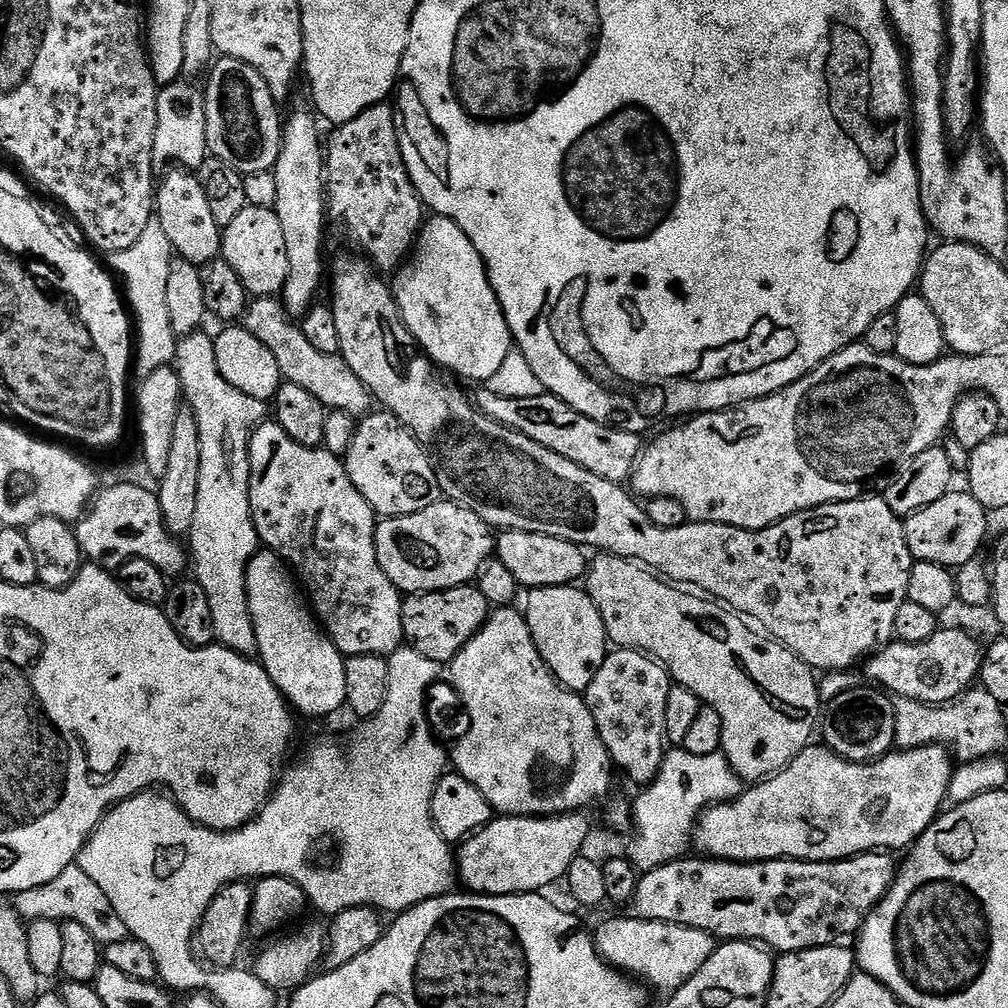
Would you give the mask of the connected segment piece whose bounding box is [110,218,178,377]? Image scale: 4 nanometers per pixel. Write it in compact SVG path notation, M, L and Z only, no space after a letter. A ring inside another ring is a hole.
M153 218L142 230L142 238L130 246L130 250L111 253L111 271L128 287L126 300L134 317L134 332L138 337L138 347L134 352L134 368L140 371L141 377L154 374L154 370L167 368L176 359L176 341L170 326L170 310L166 310L166 278L170 278L174 253L166 230L162 230L159 218ZM129 300L129 301L128 301ZM132 303L132 308L131 304ZM136 315L136 316L135 316Z

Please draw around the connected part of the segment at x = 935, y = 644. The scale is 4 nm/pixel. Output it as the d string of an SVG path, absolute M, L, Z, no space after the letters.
M941 627L930 638L926 638L926 642L893 642L884 645L879 652L868 657L866 676L873 685L879 686L893 697L901 696L914 702L939 706L956 700L977 683L984 653L985 649L982 644L980 648L979 642L970 633L963 632L960 628Z

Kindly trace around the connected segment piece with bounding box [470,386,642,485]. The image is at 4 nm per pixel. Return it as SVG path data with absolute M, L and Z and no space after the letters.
M487 386L477 388L480 389L471 393L470 399L482 414L494 418L494 422L512 428L518 434L526 434L526 438L538 442L538 446L562 454L562 458L582 466L582 470L590 470L590 474L598 474L598 478L606 478L606 482L623 485L631 481L642 451L641 437L637 433L594 422L586 418L586 414L578 414L578 410L571 408L565 400L551 394L538 398L502 398L495 396Z

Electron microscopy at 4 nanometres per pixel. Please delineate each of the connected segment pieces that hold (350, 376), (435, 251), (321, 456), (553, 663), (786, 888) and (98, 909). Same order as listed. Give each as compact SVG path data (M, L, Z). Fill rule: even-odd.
M256 298L249 303L244 312L242 327L250 330L258 342L262 342L270 349L270 354L278 361L278 370L287 383L302 386L309 394L314 394L318 402L326 410L344 412L355 418L363 418L373 411L374 397L368 387L346 366L346 362L339 354L327 356L322 350L314 350L310 342L306 342L303 327L295 319L289 317L283 303L276 298Z
M433 215L425 219L410 259L395 273L394 279L396 307L400 310L404 325L410 330L419 351L445 373L453 372L464 380L486 382L497 372L498 366L502 366L506 354L513 351L512 332L508 328L496 291L492 288L488 268L478 250L474 250L474 242L466 238L462 226L458 226L450 218Z
M275 422L260 424L248 443L250 482L248 497L252 507L252 521L267 551L277 552L294 569L310 607L325 632L331 634L336 647L345 657L374 654L385 658L401 647L398 631L402 622L402 593L386 578L376 553L376 525L378 517L370 502L358 494L358 486L350 482L344 461L323 446L298 446ZM369 624L368 632L352 632Z
M580 586L533 588L527 596L526 619L538 654L542 654L545 664L563 688L581 694L587 692L590 682L594 682L594 674L598 674L610 651L608 631L604 629L598 606L594 606L587 591Z
M879 851L865 852L862 856L854 856L846 860L755 860L749 864L739 864L733 860L717 860L715 858L699 858L700 860L688 860L681 858L672 860L669 864L660 864L656 868L649 868L636 881L636 892L632 896L630 909L633 917L642 920L661 920L671 924L681 924L690 926L698 930L706 930L710 935L720 942L730 940L747 940L749 942L759 942L767 946L773 953L783 954L786 952L801 952L807 948L821 948L827 944L835 944L843 941L843 936L855 937L861 926L877 906L882 902L882 898L892 888L896 881L898 871L897 861L892 861L888 854L881 854Z
M78 866L62 870L62 874L58 874L58 878L54 878L42 886L15 893L14 900L16 900L14 901L16 912L25 921L67 922L73 920L86 926L86 930L90 930L90 934L94 934L94 938L102 946L129 939L126 922L122 922L122 918L118 918L118 910L114 910L110 898L106 898L106 894L102 894L102 890L98 887L98 882L94 882L94 878L90 878L90 874L86 874L86 870L82 870Z

